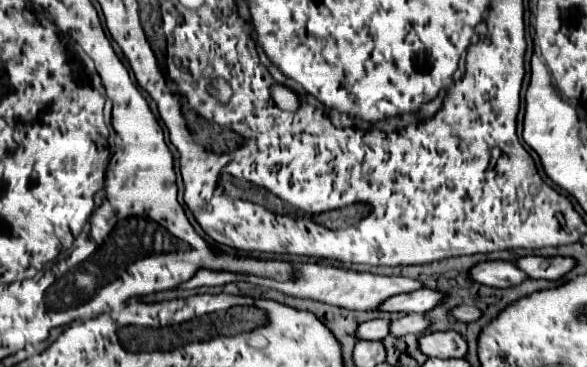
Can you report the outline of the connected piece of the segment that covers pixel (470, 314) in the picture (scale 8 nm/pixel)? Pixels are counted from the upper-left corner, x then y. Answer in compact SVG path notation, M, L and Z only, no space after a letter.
M458 305L450 311L450 317L454 321L476 321L480 317L480 311L474 305Z

